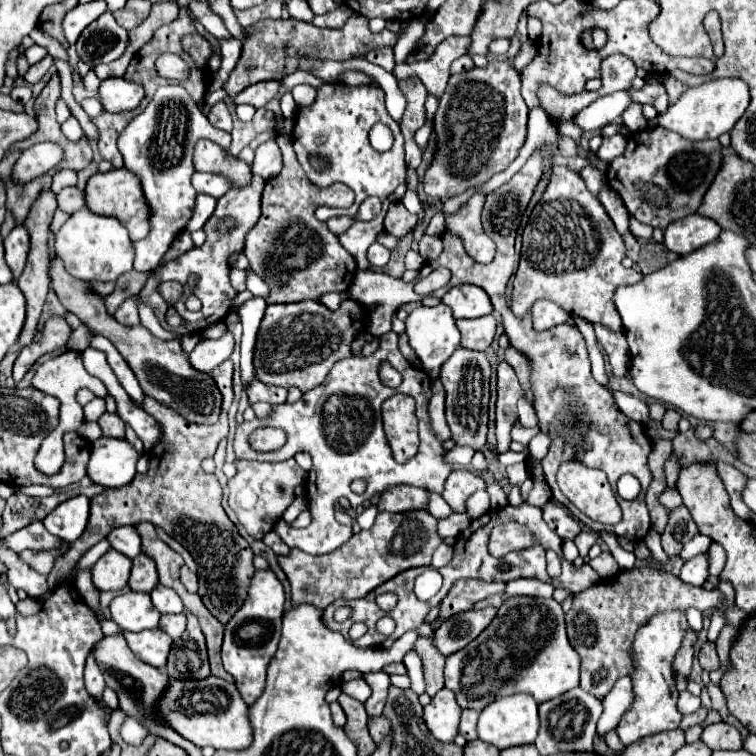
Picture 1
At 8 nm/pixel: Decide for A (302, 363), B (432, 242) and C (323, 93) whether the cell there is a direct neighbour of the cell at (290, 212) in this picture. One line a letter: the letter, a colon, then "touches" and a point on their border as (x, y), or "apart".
A: touches (294, 302)
B: apart
C: touches (302, 167)

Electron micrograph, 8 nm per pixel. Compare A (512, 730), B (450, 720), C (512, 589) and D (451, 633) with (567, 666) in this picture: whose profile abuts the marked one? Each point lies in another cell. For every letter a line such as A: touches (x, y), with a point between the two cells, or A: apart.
A: touches (511, 695)
B: touches (454, 695)
C: touches (529, 595)
D: touches (476, 636)

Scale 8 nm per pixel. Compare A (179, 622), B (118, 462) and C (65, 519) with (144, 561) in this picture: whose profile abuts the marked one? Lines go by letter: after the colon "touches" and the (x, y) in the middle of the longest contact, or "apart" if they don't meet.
A: apart
B: apart
C: apart

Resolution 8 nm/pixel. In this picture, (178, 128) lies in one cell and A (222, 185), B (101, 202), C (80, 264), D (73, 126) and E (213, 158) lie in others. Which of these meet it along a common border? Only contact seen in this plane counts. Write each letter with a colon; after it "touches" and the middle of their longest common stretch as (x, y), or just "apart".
A: touches (192, 184)
B: touches (143, 200)
C: touches (133, 254)
D: apart
E: touches (201, 139)

